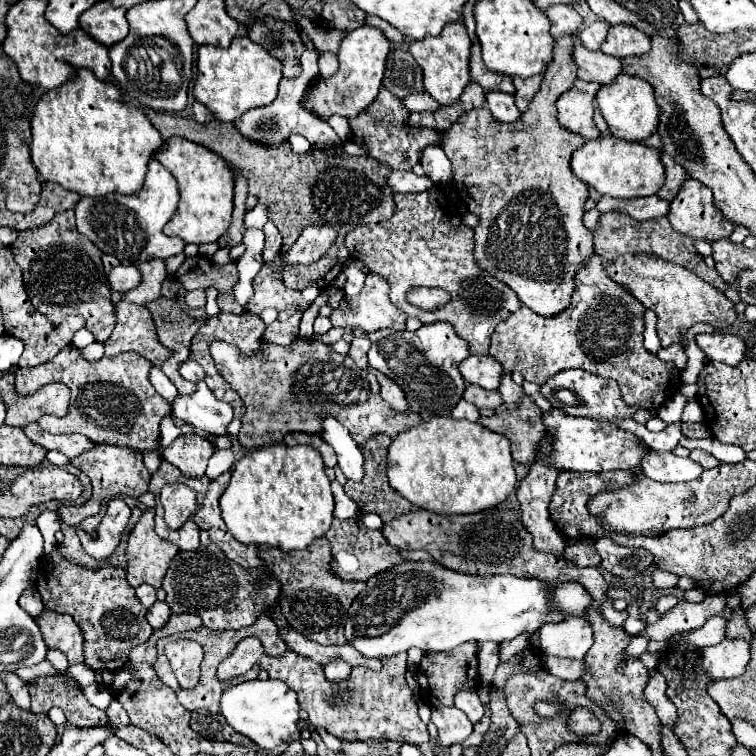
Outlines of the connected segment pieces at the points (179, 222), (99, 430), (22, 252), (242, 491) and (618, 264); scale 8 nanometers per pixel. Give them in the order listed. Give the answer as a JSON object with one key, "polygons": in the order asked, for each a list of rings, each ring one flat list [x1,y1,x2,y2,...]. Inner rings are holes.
{"polygons":[[[177,136,171,138,167,148,157,152,155,158,175,176,179,184,177,212,163,232,167,236,179,236,183,242,217,242,219,236,229,228,233,212,233,172,229,170,227,162,205,146]],[[67,344,51,362,35,368,15,370,15,390,31,395,49,382,63,382,71,390,71,408,67,416,41,416,39,426,51,434,83,434,95,444,127,446,139,452,159,450,159,422,169,414,169,404,155,392,149,382,151,364,139,354,127,352,113,358,103,356,97,362,87,362,81,350]],[[73,210,59,212,49,220,49,224,19,232,19,238,11,244,11,252,23,270,27,294,43,316,47,316,55,326,69,314,83,316,87,320,87,328,95,334,95,340,105,342,111,336,117,318,101,264,103,252,85,236,79,236,75,230],[99,284,105,284,105,288,99,288]],[[271,444,265,448,249,450,233,466,231,482,221,496,221,512,231,534,241,544,267,544,283,550,307,548,315,538,321,538,329,530,333,520,331,482,325,476,325,466,319,452,309,446,289,448,285,444]],[[625,254,619,256,609,268,605,268,609,278,617,284,629,288,633,296,645,306,657,312,657,336,661,346,667,348,671,344,685,345,685,334,697,322,707,322,719,330,731,326,737,318,735,302,731,302,723,292,703,282,691,270,677,266,667,260,659,260,657,256,647,254]]]}

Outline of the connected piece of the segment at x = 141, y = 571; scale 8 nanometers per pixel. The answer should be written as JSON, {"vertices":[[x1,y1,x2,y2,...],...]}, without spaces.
{"vertices":[[147,508,129,534,127,580,133,588,139,584,151,584,153,588,159,588,171,560,179,552,179,548,155,534,153,516,155,508]]}

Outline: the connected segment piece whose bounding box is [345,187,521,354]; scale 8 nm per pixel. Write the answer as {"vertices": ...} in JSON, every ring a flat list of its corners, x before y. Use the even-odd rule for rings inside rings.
{"vertices":[[434,187,421,194,395,194,395,202,395,214,387,222,365,224,345,236,345,248,351,258,389,280,389,298,407,316,423,324,437,320,451,322,455,332,469,342,471,354,489,354,491,332,499,322,519,310,521,300,511,288,493,280,493,276,487,276,487,272,475,264,473,228,463,224,458,210,449,208,443,188],[413,286,443,288,451,294,451,300,437,310,421,310,407,302,407,292]]}

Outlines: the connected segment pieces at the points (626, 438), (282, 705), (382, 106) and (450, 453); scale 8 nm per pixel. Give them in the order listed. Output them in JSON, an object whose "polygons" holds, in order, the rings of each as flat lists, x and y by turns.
{"polygons":[[[559,408,545,412,543,420,545,420,547,432,553,434,553,452,547,462,557,470,575,470,575,472,633,470,647,454,647,444,643,440,613,424,603,424,603,420,575,418,565,414]],[[249,680,223,690,221,714,235,732,247,736,261,748,275,748,281,742,293,742,299,734,297,696,287,684,281,684,279,680]],[[381,88,379,96,367,110,355,118,349,118,349,128,353,132,351,138,381,164,387,164,393,170,411,170,415,164,419,164,419,152,423,152,425,146,441,146,443,132,435,132,435,128,411,128,411,124,407,124,409,114,411,112,405,108,403,100]],[[431,418,429,422,421,422,419,426,413,426,405,432,401,432,399,436,395,436,387,448,387,478,389,478,389,484,391,488,403,496,405,500,409,500,415,508,423,508,423,510,429,510,429,512,435,512,435,514,441,514,441,516,449,516,449,514,473,514,473,512,479,512,479,510,485,510,485,508,493,508,501,502,507,500,507,496,513,492,515,488,515,470,513,470,513,458,511,458,511,448,509,448,509,440,503,436,503,434,495,434,491,432,489,428,481,426,479,422,469,422,469,420,455,420,455,418]]]}

